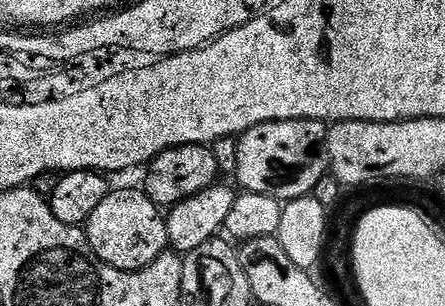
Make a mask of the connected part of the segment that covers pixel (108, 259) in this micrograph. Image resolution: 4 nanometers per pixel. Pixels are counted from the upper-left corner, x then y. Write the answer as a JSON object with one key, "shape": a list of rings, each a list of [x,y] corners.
{"shape":[[[134,188],[112,190],[88,218],[84,231],[92,250],[108,266],[125,272],[139,272],[146,268],[162,253],[167,251],[170,239],[166,229],[166,218],[163,209],[153,204],[145,191]]]}

